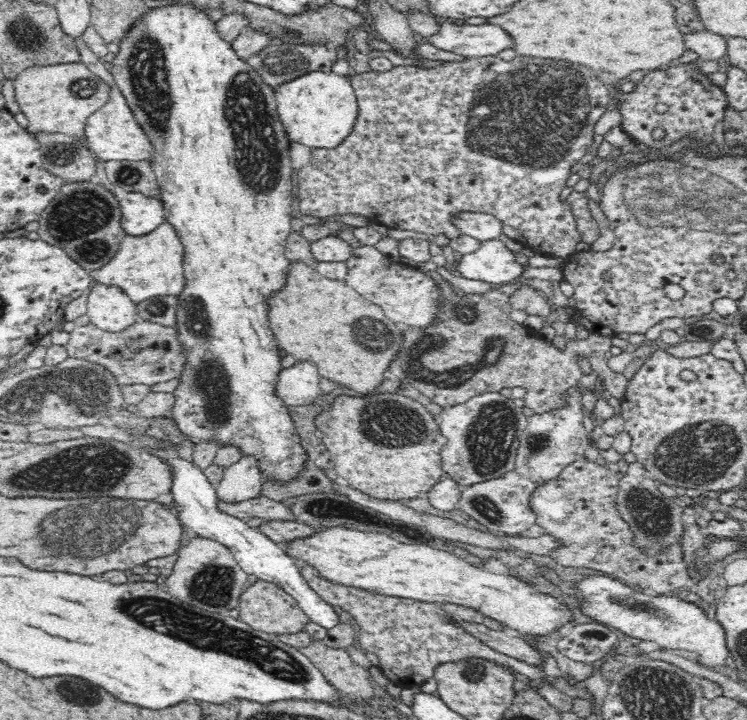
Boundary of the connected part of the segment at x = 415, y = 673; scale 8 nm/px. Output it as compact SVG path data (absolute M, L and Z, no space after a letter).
M299 562L302 577L322 601L332 607L342 607L350 613L359 626L359 646L363 651L374 652L380 659L379 668L391 682L401 687L424 685L434 677L438 666L446 662L464 661L465 658L483 658L498 665L511 668L530 681L542 681L546 674L539 666L527 664L523 660L500 653L480 641L476 635L456 625L440 604L419 602L408 598L388 597L366 590L344 586L320 577L317 571L306 563Z

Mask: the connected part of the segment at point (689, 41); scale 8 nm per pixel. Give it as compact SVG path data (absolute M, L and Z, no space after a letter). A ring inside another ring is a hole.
M705 29L684 34L684 44L687 50L696 52L702 61L718 61L728 52L726 37Z

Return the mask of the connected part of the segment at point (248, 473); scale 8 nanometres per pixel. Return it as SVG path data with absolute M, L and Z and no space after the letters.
M244 454L238 462L224 468L222 480L214 487L218 500L234 503L260 496L265 482L257 460Z

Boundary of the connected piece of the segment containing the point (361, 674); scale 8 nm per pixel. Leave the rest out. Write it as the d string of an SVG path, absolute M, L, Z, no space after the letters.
M313 639L300 650L338 691L373 701L374 688L368 680L369 670L355 664L346 649L328 647L321 640Z

